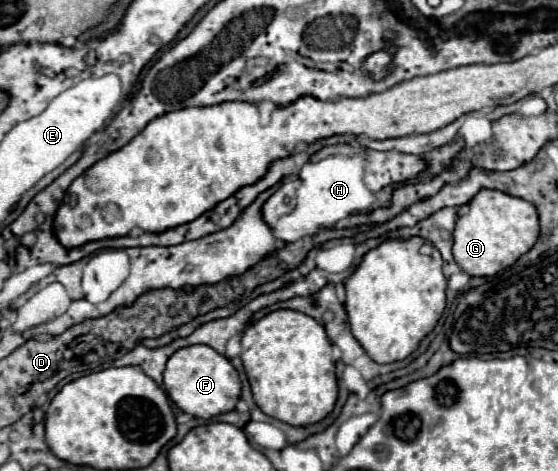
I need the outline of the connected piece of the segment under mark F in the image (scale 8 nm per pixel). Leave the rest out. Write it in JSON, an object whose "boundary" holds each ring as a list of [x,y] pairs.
{"boundary":[[[190,345],[178,349],[168,361],[164,369],[164,389],[168,397],[182,409],[194,417],[212,419],[220,413],[232,411],[240,397],[240,377],[232,363],[216,353],[210,345]]]}

